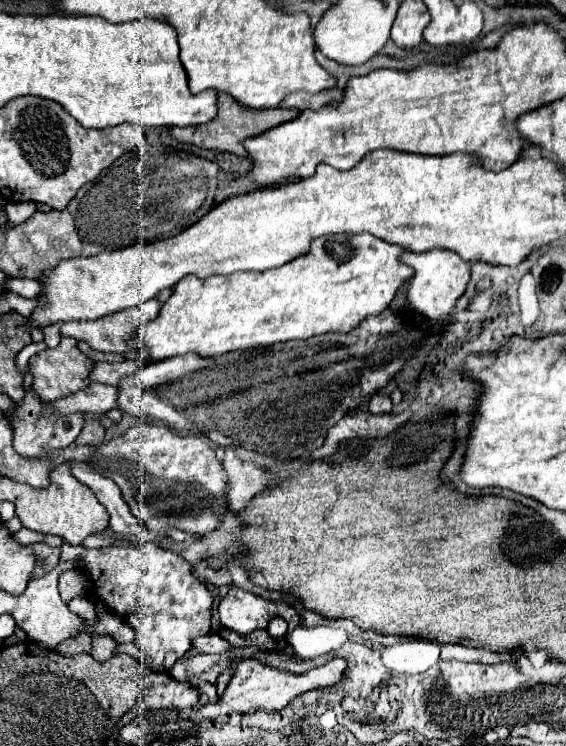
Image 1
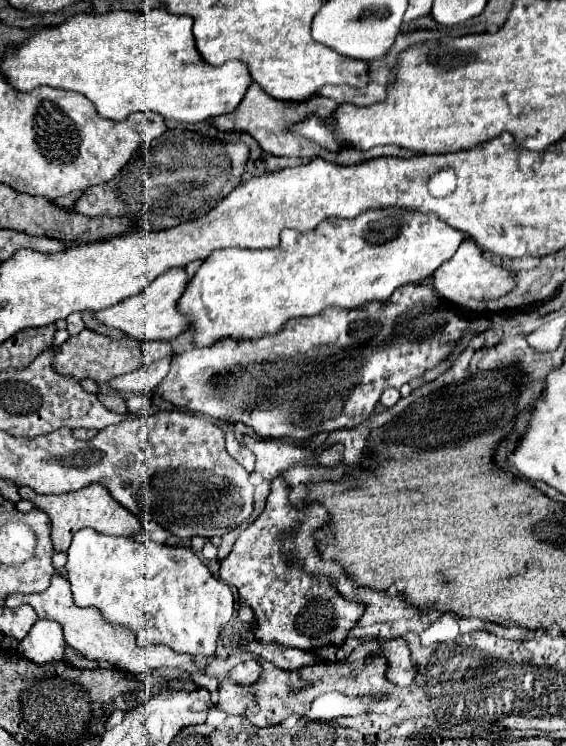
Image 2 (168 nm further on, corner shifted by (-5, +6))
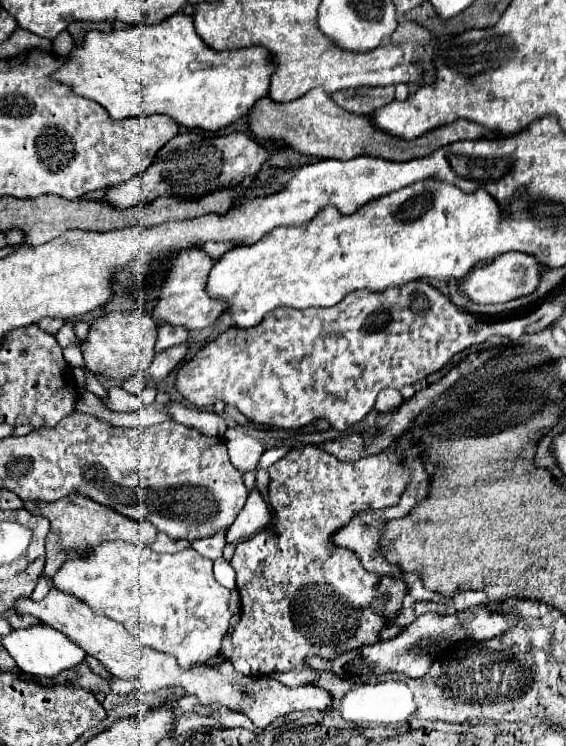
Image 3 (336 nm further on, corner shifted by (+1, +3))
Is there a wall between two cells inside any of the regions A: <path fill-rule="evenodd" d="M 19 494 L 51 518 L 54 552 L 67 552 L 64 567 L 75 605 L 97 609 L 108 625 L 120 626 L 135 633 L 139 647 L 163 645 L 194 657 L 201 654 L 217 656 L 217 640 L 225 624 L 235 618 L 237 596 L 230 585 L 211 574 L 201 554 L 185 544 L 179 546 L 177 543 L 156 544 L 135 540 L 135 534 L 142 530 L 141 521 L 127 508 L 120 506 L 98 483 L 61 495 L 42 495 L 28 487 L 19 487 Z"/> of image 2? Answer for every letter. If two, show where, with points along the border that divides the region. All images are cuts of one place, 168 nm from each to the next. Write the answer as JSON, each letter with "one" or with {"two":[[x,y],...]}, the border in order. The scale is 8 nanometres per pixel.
{"A":{"two":[[133,537],[101,533],[91,527],[83,527],[72,536],[66,550]]}}

